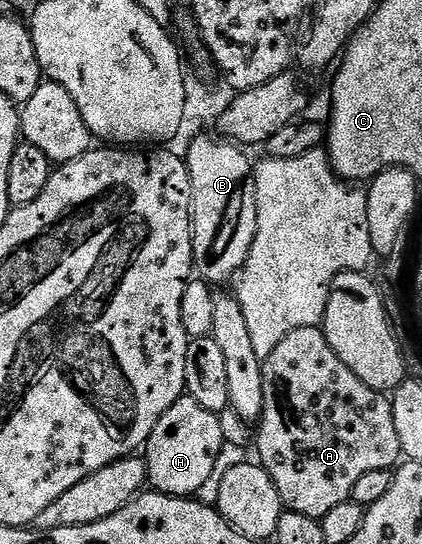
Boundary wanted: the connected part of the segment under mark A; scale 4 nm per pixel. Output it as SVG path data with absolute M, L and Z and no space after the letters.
M319 327L296 328L296 332L288 332L288 336L284 336L284 340L280 340L280 344L276 344L272 356L268 356L263 361L262 375L264 376L264 408L262 417L256 426L257 461L268 472L268 476L272 476L272 484L276 484L276 492L280 492L280 500L285 509L320 520L325 514L332 512L332 508L336 508L336 504L351 501L350 493L352 488L356 488L356 480L360 480L360 476L381 470L393 471L403 461L400 436L396 436L393 401L383 391L368 388L368 384L364 384L364 380L360 380L360 376L356 376L356 372L352 372L352 368L348 368L348 364L344 364L344 360L340 360L340 356L336 356L336 352L332 352L325 334Z

